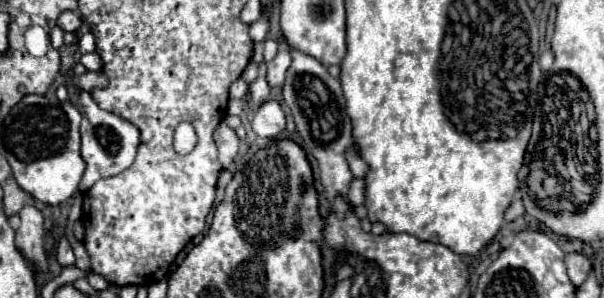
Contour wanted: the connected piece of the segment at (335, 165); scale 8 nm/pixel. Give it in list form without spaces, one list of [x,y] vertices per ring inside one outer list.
[[[292,50],[292,64],[286,72],[282,94],[286,104],[292,110],[296,128],[302,136],[304,150],[306,152],[310,150],[310,154],[320,164],[320,176],[328,192],[328,198],[332,200],[336,194],[346,194],[348,184],[352,180],[352,172],[348,168],[344,150],[348,146],[354,146],[354,140],[352,140],[352,126],[346,114],[346,102],[344,102],[340,80],[332,78],[326,66],[320,64],[316,58],[302,54],[298,50]]]

